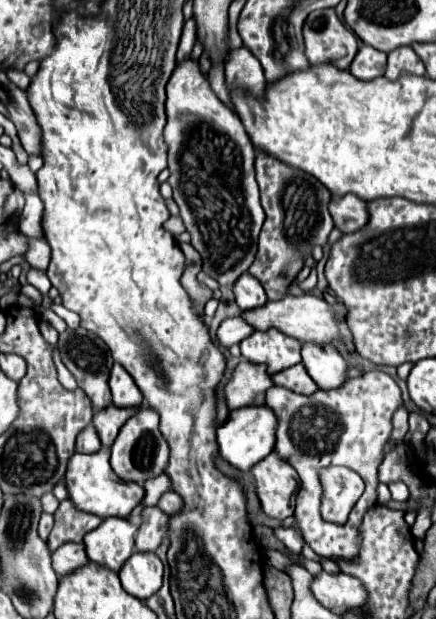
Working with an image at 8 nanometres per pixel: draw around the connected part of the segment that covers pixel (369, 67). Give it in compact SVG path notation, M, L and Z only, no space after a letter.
M362 44L356 58L350 64L350 74L358 80L374 80L384 74L386 68L386 54L374 50L372 46Z

